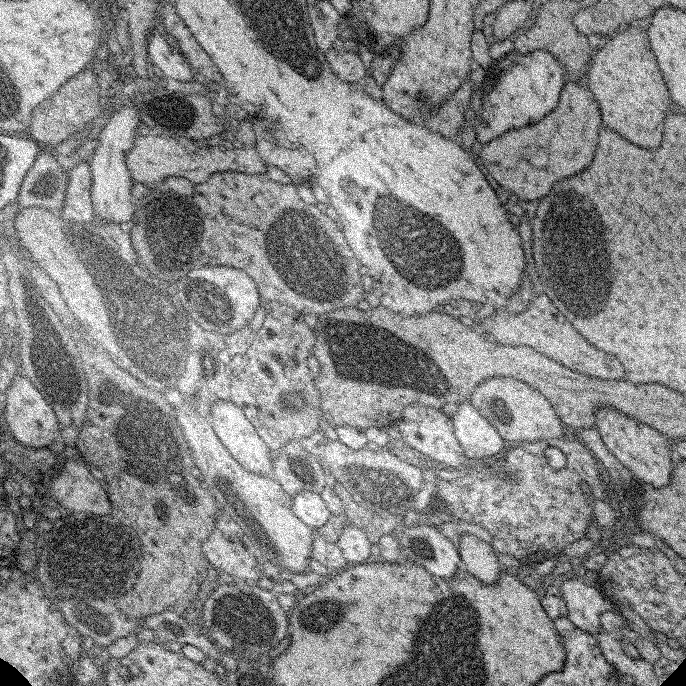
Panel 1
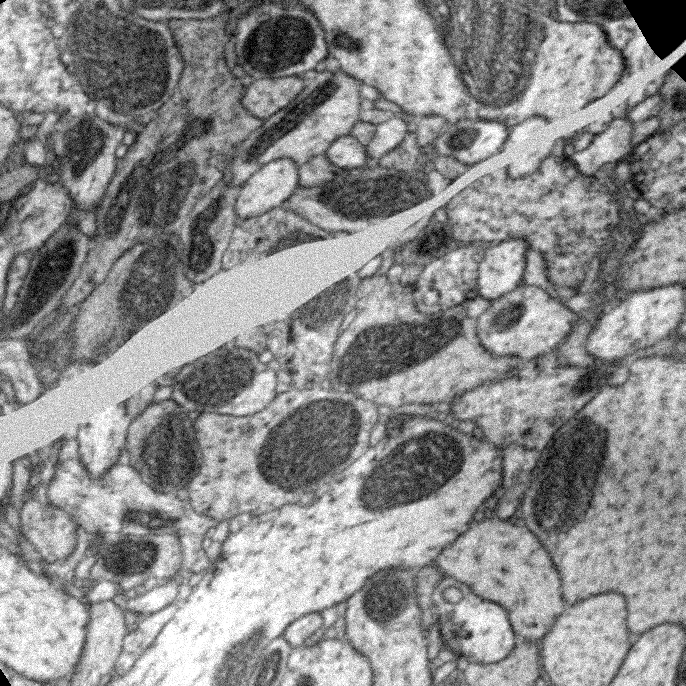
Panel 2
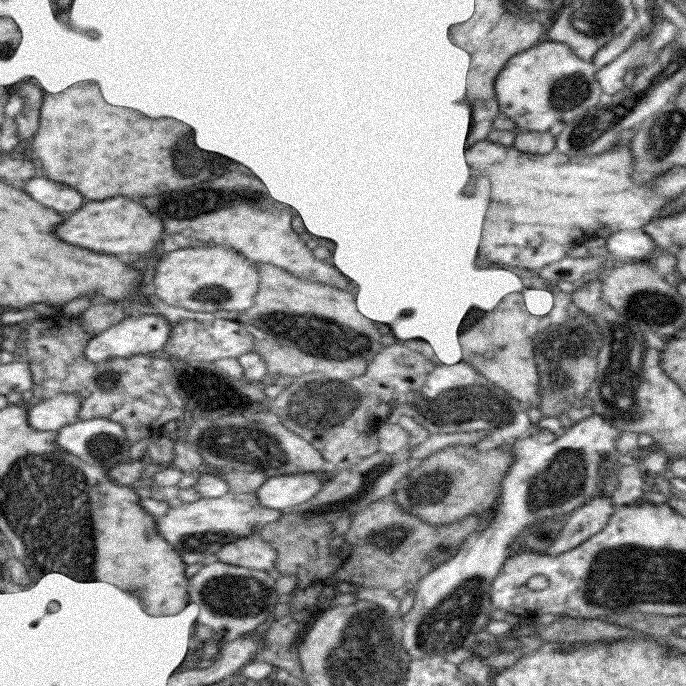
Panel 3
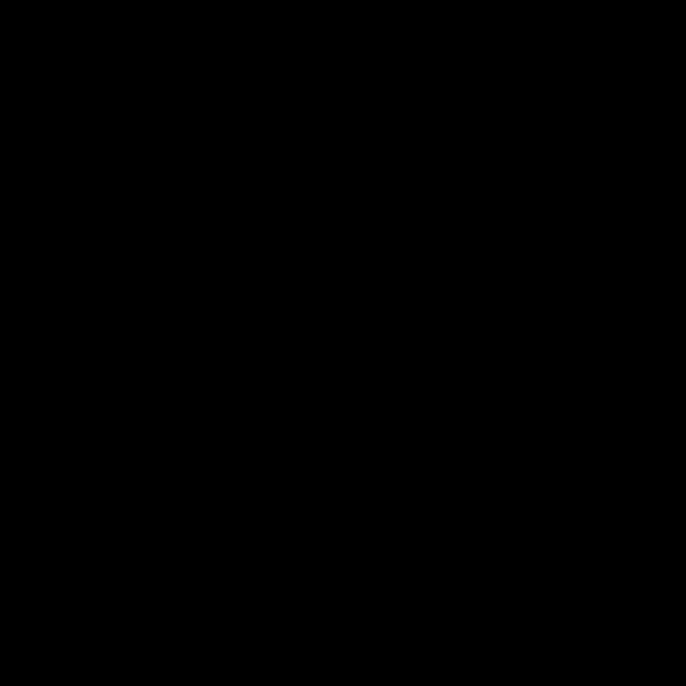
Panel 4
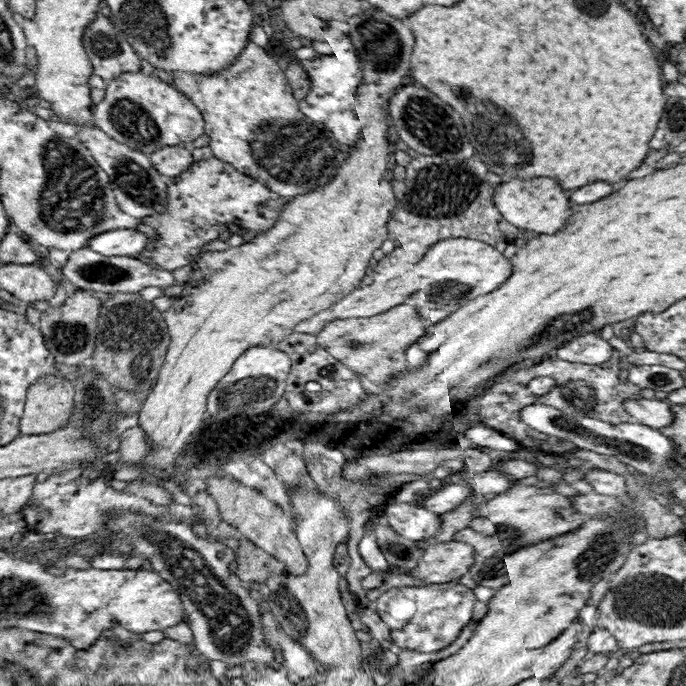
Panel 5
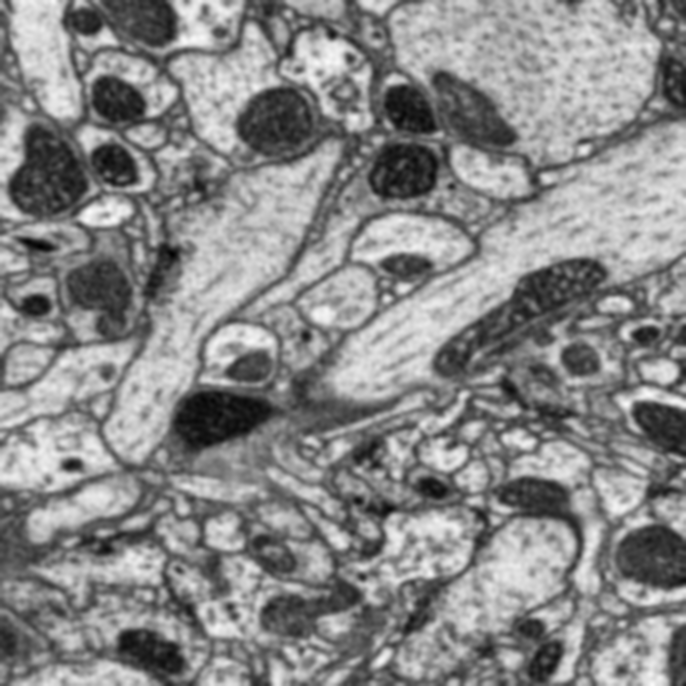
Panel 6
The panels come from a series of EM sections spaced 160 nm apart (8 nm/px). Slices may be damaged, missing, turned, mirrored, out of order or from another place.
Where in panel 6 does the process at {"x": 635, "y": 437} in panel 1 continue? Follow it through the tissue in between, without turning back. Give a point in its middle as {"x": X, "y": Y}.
{"x": 493, "y": 176}

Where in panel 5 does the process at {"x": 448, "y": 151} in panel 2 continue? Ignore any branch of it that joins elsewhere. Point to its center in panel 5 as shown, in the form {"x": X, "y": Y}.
{"x": 649, "y": 451}

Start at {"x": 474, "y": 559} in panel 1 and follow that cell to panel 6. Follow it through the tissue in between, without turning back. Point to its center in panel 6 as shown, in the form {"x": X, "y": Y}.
{"x": 661, "y": 371}

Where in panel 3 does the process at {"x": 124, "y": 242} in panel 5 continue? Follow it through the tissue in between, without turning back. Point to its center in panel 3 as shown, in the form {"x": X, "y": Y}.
{"x": 634, "y": 244}

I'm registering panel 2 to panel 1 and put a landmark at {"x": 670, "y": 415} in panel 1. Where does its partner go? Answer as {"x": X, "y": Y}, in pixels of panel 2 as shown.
{"x": 685, "y": 345}

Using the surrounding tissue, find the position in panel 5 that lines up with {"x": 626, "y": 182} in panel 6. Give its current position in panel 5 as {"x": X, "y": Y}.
{"x": 615, "y": 230}

